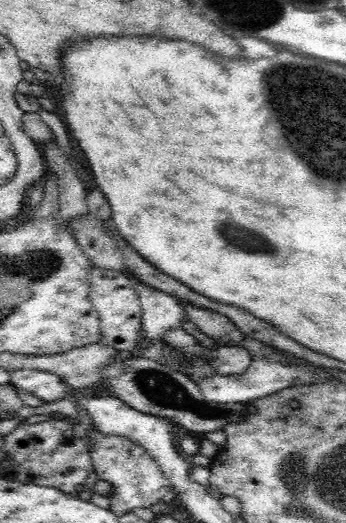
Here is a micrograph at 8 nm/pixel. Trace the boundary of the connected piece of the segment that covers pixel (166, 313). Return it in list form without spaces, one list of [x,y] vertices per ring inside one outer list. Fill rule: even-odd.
[[[129,276],[131,283],[138,293],[143,310],[141,316],[141,336],[143,340],[163,342],[164,332],[170,328],[178,328],[186,317],[182,303],[172,295],[144,285],[139,278]]]

